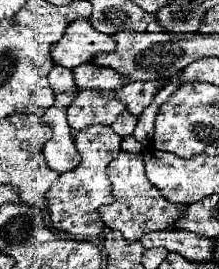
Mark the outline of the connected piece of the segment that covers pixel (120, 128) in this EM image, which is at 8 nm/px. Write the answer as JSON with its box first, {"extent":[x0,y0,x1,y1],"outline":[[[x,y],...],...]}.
{"extent":[111,111,139,137],"outline":[[[127,111],[127,113],[121,113],[121,117],[117,117],[117,121],[111,125],[111,129],[113,129],[117,135],[127,137],[127,135],[131,135],[131,133],[135,131],[137,121],[139,121],[139,119]]]}

